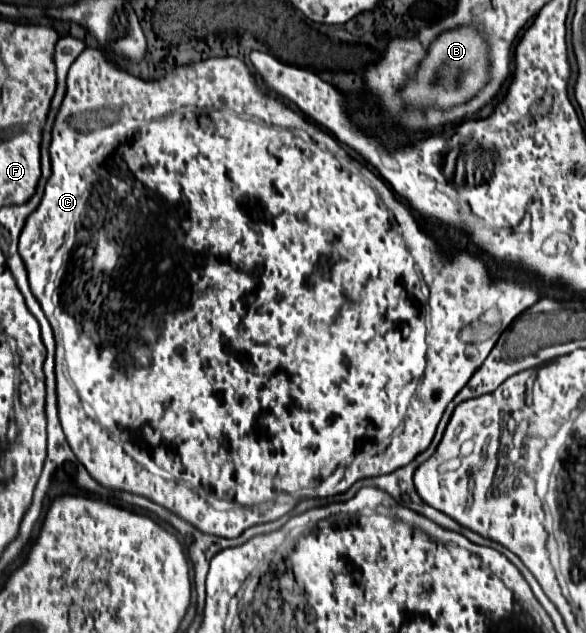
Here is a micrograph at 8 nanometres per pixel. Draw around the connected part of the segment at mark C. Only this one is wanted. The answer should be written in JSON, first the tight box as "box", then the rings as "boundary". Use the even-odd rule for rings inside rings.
{"box":[19,48,539,538],"boundary":[[[85,48],[85,52],[71,64],[69,76],[67,76],[67,94],[63,98],[63,104],[61,104],[59,112],[57,112],[57,118],[55,118],[55,124],[53,124],[53,140],[51,140],[51,146],[49,146],[51,178],[47,180],[41,204],[25,220],[25,226],[23,226],[21,238],[19,238],[19,254],[21,254],[23,262],[25,262],[27,272],[29,272],[31,292],[39,300],[47,320],[53,324],[53,332],[55,332],[55,340],[57,340],[55,374],[57,374],[57,394],[59,394],[59,418],[61,418],[63,432],[65,432],[65,436],[69,440],[69,446],[73,448],[75,456],[79,458],[79,462],[89,470],[89,474],[101,486],[105,486],[109,490],[119,490],[119,492],[129,492],[129,494],[137,494],[137,496],[149,498],[151,502],[167,508],[169,512],[173,512],[175,516],[183,518],[185,522],[189,522],[191,526],[195,526],[197,530],[201,530],[205,534],[217,534],[221,538],[237,538],[243,530],[247,530],[247,528],[251,528],[255,524],[269,522],[269,520],[275,520],[275,518],[281,518],[283,514],[287,514],[283,502],[279,502],[283,494],[285,496],[293,496],[293,500],[289,502],[289,508],[293,508],[297,504],[295,502],[297,494],[299,496],[303,494],[303,498],[305,496],[307,498],[335,496],[335,494],[347,492],[361,478],[391,474],[397,468],[403,468],[405,464],[409,464],[417,454],[427,450],[427,446],[433,440],[435,428],[437,428],[437,424],[441,420],[441,414],[445,412],[447,404],[467,384],[467,380],[473,376],[473,372],[485,362],[485,358],[489,356],[491,348],[495,346],[495,342],[498,341],[501,334],[512,324],[513,318],[517,318],[525,308],[533,306],[539,300],[539,290],[533,284],[491,280],[489,274],[487,274],[488,260],[480,254],[473,255],[467,254],[467,252],[457,252],[451,258],[439,256],[432,238],[419,228],[415,216],[411,214],[411,208],[405,206],[403,202],[399,202],[392,190],[388,188],[389,185],[381,177],[376,176],[364,163],[350,157],[339,144],[331,134],[319,130],[315,123],[307,118],[305,119],[304,115],[301,113],[299,115],[296,111],[289,110],[287,106],[283,106],[281,99],[271,98],[271,96],[263,94],[257,88],[257,82],[255,82],[253,74],[249,72],[249,68],[239,58],[231,58],[231,56],[227,56],[227,58],[209,58],[209,60],[197,62],[197,64],[177,66],[177,68],[169,70],[165,74],[165,78],[161,78],[157,82],[143,82],[141,78],[135,78],[135,76],[115,68],[111,62],[107,62],[103,52],[97,50],[97,48]],[[59,269],[61,269],[61,272],[59,272],[59,286],[57,286],[59,304],[55,304],[53,298],[47,296],[45,292],[56,291],[54,282],[57,279]],[[466,338],[472,339],[476,344],[467,344],[464,340]],[[401,422],[403,422],[403,432],[395,432],[395,428]],[[387,438],[391,438],[391,442],[385,442],[389,446],[385,450],[381,450],[381,452],[375,452],[377,442],[383,442]],[[337,470],[341,472],[341,476],[333,476]]]}

